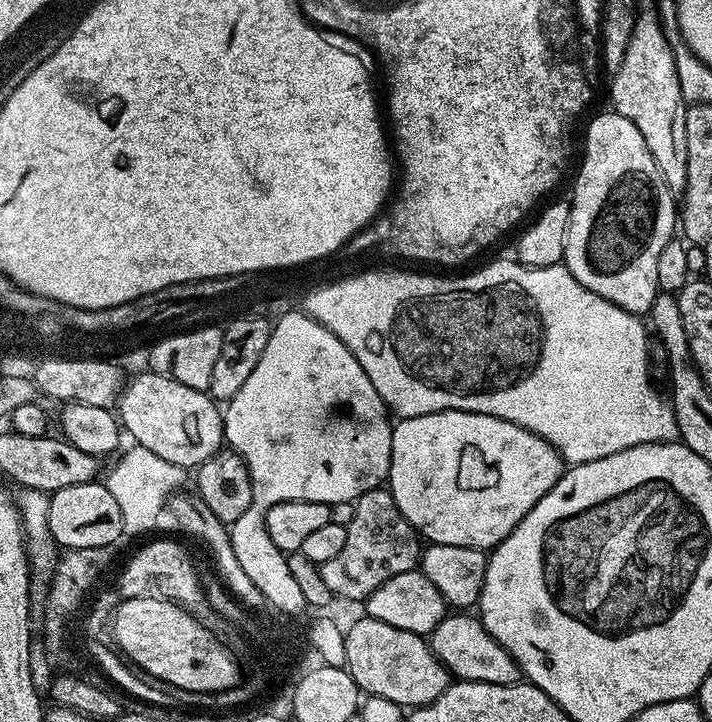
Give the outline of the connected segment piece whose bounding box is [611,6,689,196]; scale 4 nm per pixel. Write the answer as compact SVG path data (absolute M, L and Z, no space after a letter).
M641 7L634 22L634 34L630 34L630 46L626 46L626 58L622 58L622 66L611 77L611 107L619 116L630 118L630 122L638 126L638 134L646 138L647 149L667 188L674 196L680 196L686 186L686 114L689 105L678 82L673 45L668 44L668 40L669 33L660 22L657 9Z

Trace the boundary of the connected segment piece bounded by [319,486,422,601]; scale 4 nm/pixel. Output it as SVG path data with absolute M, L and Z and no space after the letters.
M384 486L371 488L354 501L354 518L350 518L350 522L346 525L346 542L342 546L342 551L336 557L330 558L330 562L319 565L320 576L333 596L367 601L368 596L374 594L374 590L378 590L382 582L390 582L394 574L406 574L413 571L419 565L421 551L421 537L414 530L414 526L406 522L391 492Z

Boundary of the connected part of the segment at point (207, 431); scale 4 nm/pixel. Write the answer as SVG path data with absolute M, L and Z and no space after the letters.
M144 370L144 373L142 373L141 376L136 376L133 378L133 380L131 377L131 379L129 379L127 383L125 383L120 394L120 399L118 401L118 409L119 408L119 423L122 425L123 431L127 433L127 435L129 432L129 434L133 436L134 439L132 440L135 441L137 445L146 447L147 450L152 450L154 454L158 454L159 457L164 458L165 460L167 460L167 462L174 463L175 466L180 466L187 470L195 469L202 462L206 462L206 458L210 458L215 452L221 451L222 445L225 443L224 418L221 409L218 407L217 401L213 400L207 392L199 392L198 390L194 390L190 386L182 386L182 382L172 380L168 376L163 376L162 374L158 374L157 372L153 372L151 370Z

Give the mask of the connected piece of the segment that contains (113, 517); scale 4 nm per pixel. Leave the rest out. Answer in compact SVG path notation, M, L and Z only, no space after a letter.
M104 482L82 486L66 486L51 493L48 498L48 521L50 534L61 549L113 547L116 539L124 536L122 515L113 495Z

